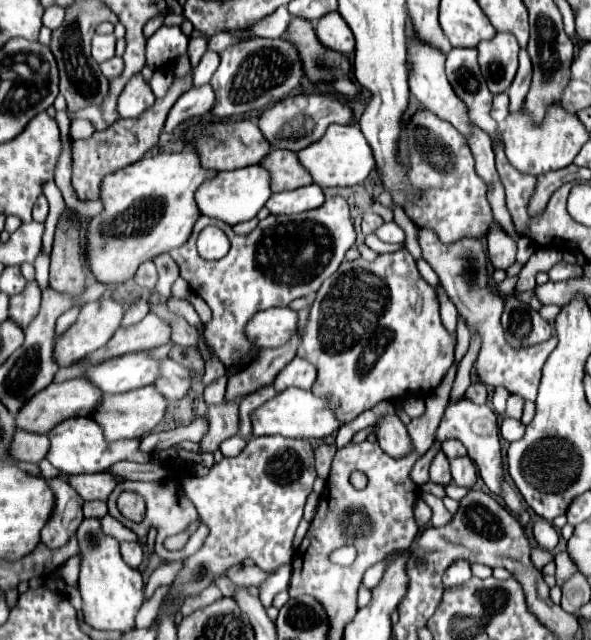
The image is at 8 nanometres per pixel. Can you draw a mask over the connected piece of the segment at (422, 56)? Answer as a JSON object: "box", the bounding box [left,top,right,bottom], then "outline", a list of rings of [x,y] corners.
{"box":[407,22,473,138],"outline":[[[407,22],[407,50],[409,50],[409,62],[411,62],[411,74],[409,74],[409,88],[411,94],[433,114],[437,114],[441,120],[449,122],[451,126],[455,126],[465,138],[471,134],[473,130],[473,122],[467,114],[467,106],[465,102],[461,102],[461,98],[453,92],[447,76],[445,76],[445,54],[441,54],[439,50],[435,50],[433,46],[419,42],[415,38],[415,32],[411,28],[411,22]]]}

